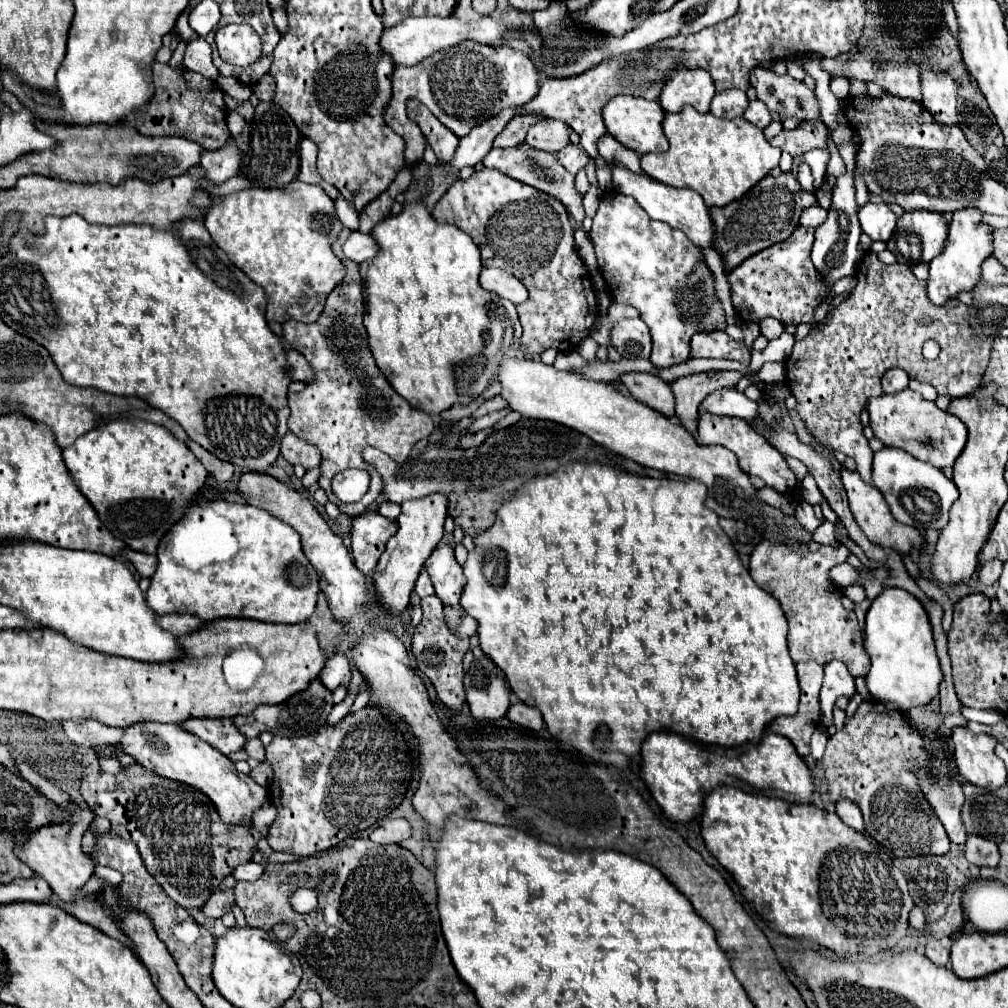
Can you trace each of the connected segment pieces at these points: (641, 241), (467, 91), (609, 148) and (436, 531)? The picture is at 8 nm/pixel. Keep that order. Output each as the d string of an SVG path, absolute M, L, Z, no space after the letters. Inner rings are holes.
M606 192L600 200L600 208L594 216L590 240L596 248L598 266L608 284L608 290L616 302L634 306L640 312L640 318L646 322L652 334L652 356L650 362L656 368L670 368L674 364L682 364L690 356L690 338L702 330L724 330L724 310L714 292L714 278L708 266L704 264L702 252L694 246L682 230L668 226L666 222L652 220L640 204L624 196L620 192Z
M460 42L450 50L440 50L426 58L416 66L396 66L392 74L392 98L386 106L384 120L386 124L404 138L406 142L406 164L414 166L422 162L426 138L420 130L414 130L414 122L406 116L406 100L418 98L426 102L428 110L440 118L446 128L450 128L456 136L468 134L478 120L484 122L496 116L504 108L524 106L536 96L538 90L538 70L532 60L518 50L512 48L492 48L478 42ZM478 106L478 118L476 118Z
M604 134L604 138L600 138L600 142L596 142L596 148L598 148L598 154L606 162L620 162L628 170L632 170L636 174L644 174L640 168L640 156L636 152L628 150L626 146L622 146L620 142L616 142L610 134Z
M430 494L420 500L402 502L402 512L396 518L398 532L396 536L388 540L388 546L384 554L380 556L374 576L372 576L374 588L376 588L376 600L388 614L400 614L408 606L410 592L414 590L416 578L426 558L432 554L432 550L442 540L446 510L448 510L448 500L442 494Z

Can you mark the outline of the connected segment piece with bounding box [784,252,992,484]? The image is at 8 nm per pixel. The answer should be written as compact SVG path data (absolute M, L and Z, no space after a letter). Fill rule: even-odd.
M866 252L862 258L858 272L856 272L858 284L852 290L850 298L842 302L832 316L828 318L828 324L822 328L814 328L802 342L794 344L792 354L784 362L786 366L786 378L790 392L796 398L796 410L798 416L804 420L808 432L814 436L814 440L832 452L842 452L850 456L856 462L856 472L866 484L872 484L872 450L868 446L868 440L862 432L860 412L866 408L870 398L876 398L882 394L880 378L888 368L902 368L908 372L910 378L918 382L928 382L936 388L938 394L946 394L952 398L968 396L978 390L982 384L982 376L988 366L992 338L974 338L972 328L968 324L968 306L964 306L958 298L952 298L952 302L946 302L944 306L936 306L928 300L926 294L926 280L918 280L908 264L884 264L878 260L876 252ZM920 318L930 318L930 324L922 324ZM934 338L940 344L940 356L936 360L926 360L922 356L922 344Z

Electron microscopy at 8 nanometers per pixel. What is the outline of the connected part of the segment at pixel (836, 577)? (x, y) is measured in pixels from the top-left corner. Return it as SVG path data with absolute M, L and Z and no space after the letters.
M846 562L830 568L830 580L832 580L836 586L840 586L840 588L846 588L848 584L854 584L856 578L858 578L856 568L850 566L850 564L846 564Z

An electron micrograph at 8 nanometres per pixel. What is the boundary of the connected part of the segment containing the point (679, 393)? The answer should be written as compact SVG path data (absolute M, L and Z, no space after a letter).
M704 372L704 374L690 374L674 380L670 388L676 398L676 416L680 418L680 424L688 432L696 434L698 430L696 414L700 402L708 394L724 386L736 386L742 376L744 376L742 372Z

